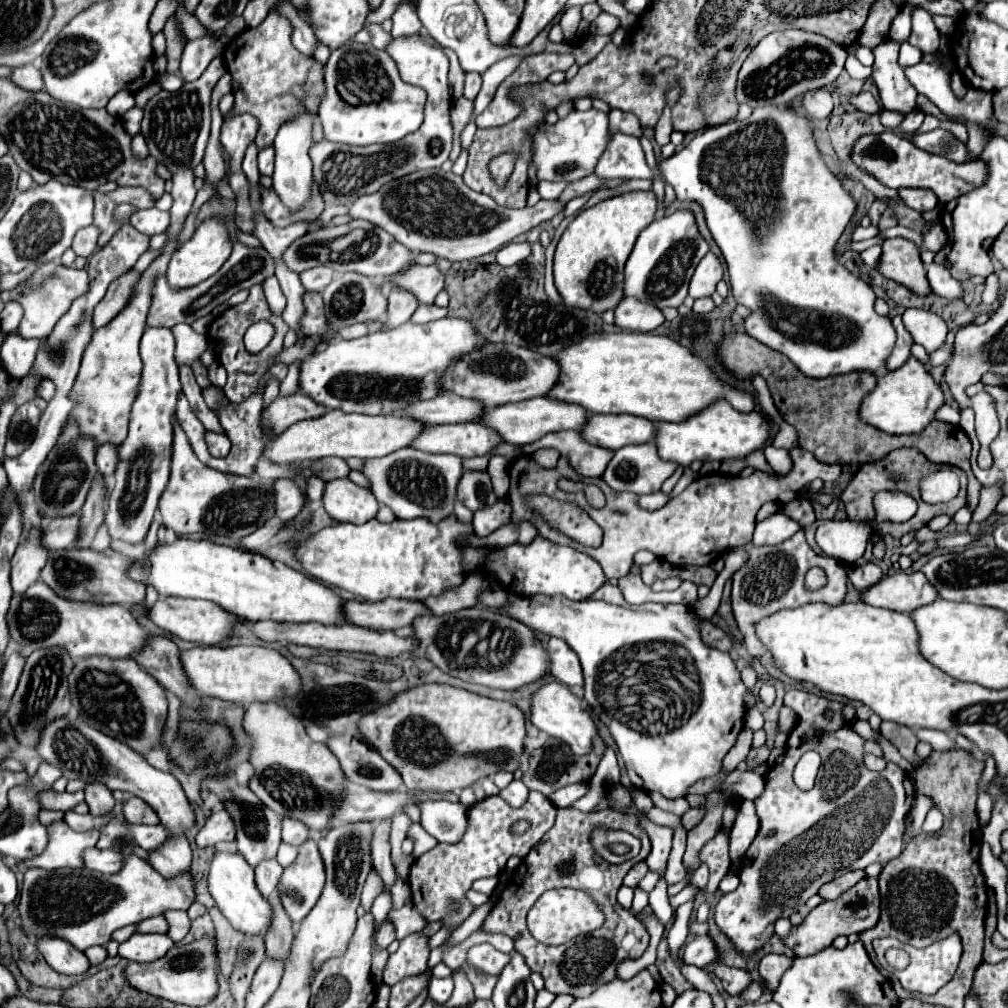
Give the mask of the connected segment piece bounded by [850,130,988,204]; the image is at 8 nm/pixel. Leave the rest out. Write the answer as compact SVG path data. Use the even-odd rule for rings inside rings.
M884 132L884 134L864 134L860 136L854 146L852 146L852 154L850 160L864 172L868 172L870 176L874 176L880 184L888 186L888 188L930 188L936 192L938 200L942 204L966 194L972 188L978 188L986 182L988 178L988 166L982 160L974 160L974 162L964 162L964 164L954 164L942 156L934 156L928 154L920 148L916 148L910 140L900 138L896 132ZM884 134L888 134L890 138L884 140Z

